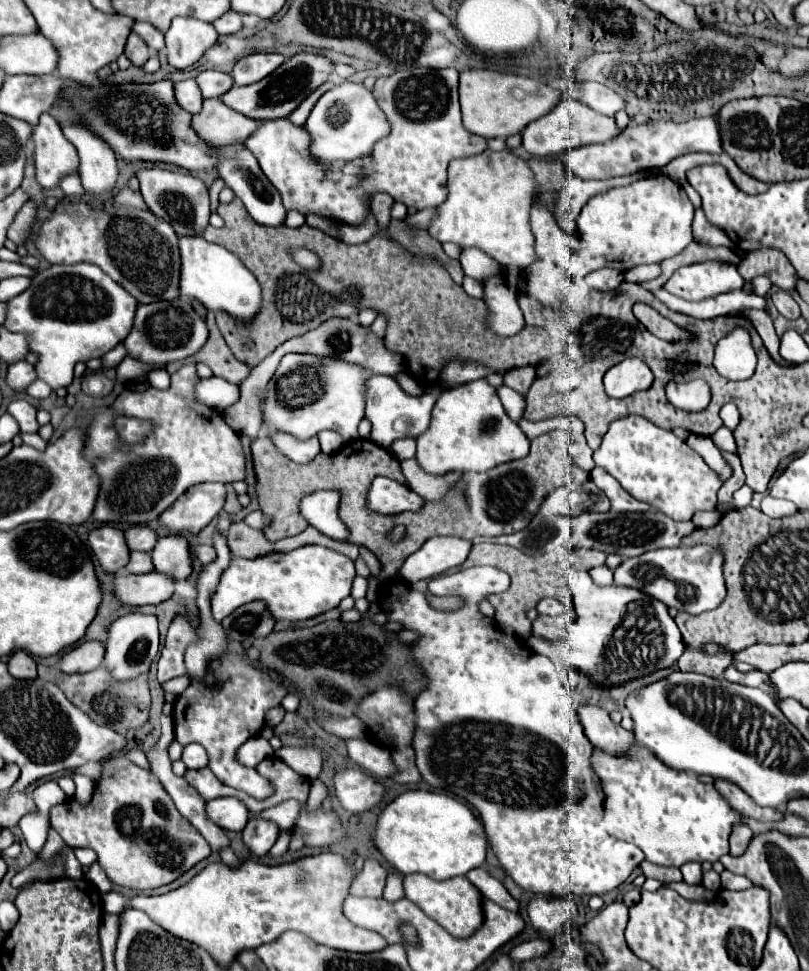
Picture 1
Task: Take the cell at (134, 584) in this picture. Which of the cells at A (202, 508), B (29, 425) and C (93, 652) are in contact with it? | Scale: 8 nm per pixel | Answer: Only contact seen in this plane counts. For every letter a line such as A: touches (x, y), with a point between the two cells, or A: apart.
A: apart
B: apart
C: apart

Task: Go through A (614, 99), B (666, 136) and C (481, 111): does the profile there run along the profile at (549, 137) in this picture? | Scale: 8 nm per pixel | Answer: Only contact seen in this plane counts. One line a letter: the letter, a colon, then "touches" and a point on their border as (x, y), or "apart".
A: touches (592, 107)
B: touches (591, 144)
C: touches (540, 117)

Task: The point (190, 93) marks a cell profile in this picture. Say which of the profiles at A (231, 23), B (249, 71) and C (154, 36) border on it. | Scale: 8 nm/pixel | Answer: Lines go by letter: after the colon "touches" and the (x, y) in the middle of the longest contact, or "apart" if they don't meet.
A: apart
B: apart
C: apart

